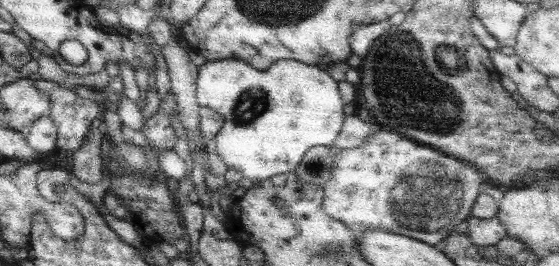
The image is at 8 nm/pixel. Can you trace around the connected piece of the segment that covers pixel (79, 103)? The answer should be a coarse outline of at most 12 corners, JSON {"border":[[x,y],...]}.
{"border":[[50,80],[46,114],[57,129],[57,149],[72,155],[87,142],[104,104],[78,97]]}

